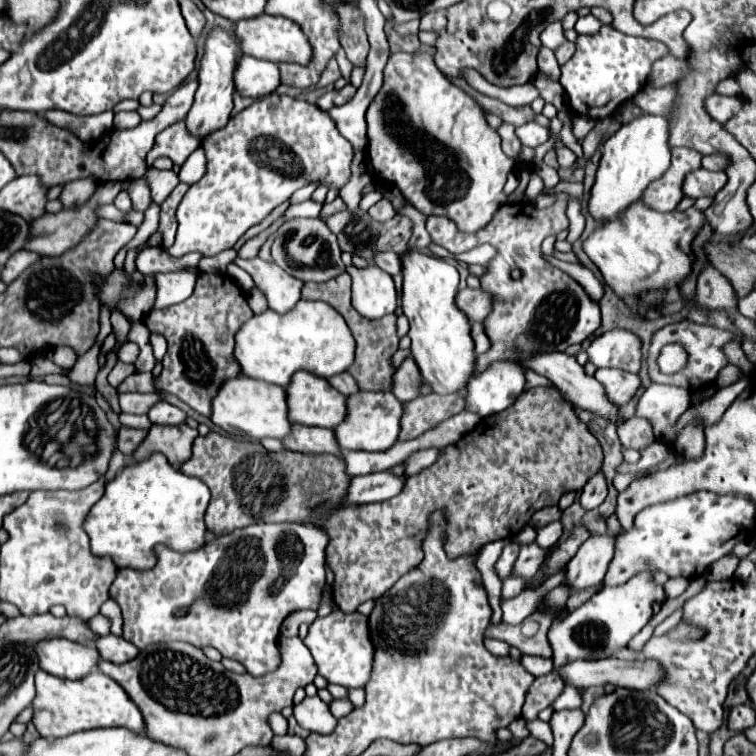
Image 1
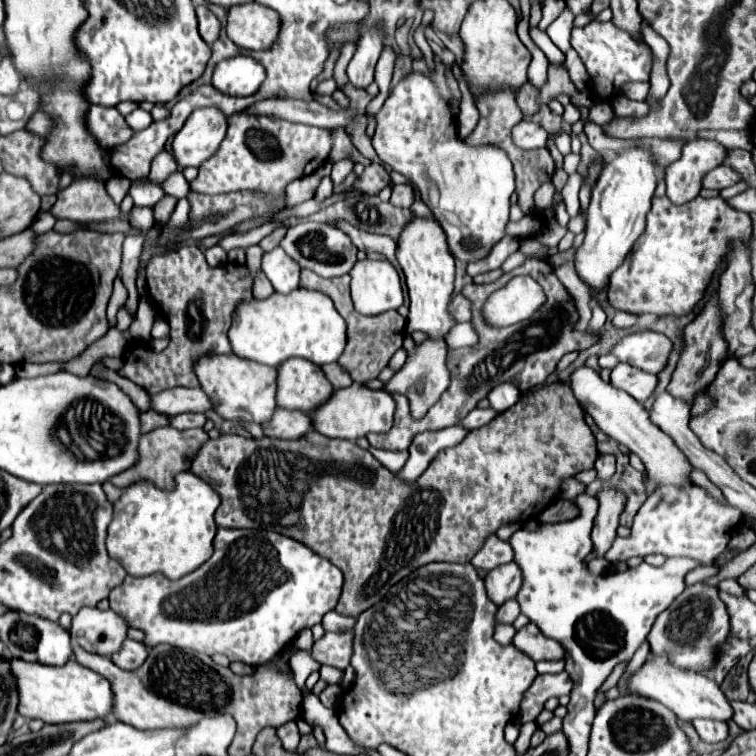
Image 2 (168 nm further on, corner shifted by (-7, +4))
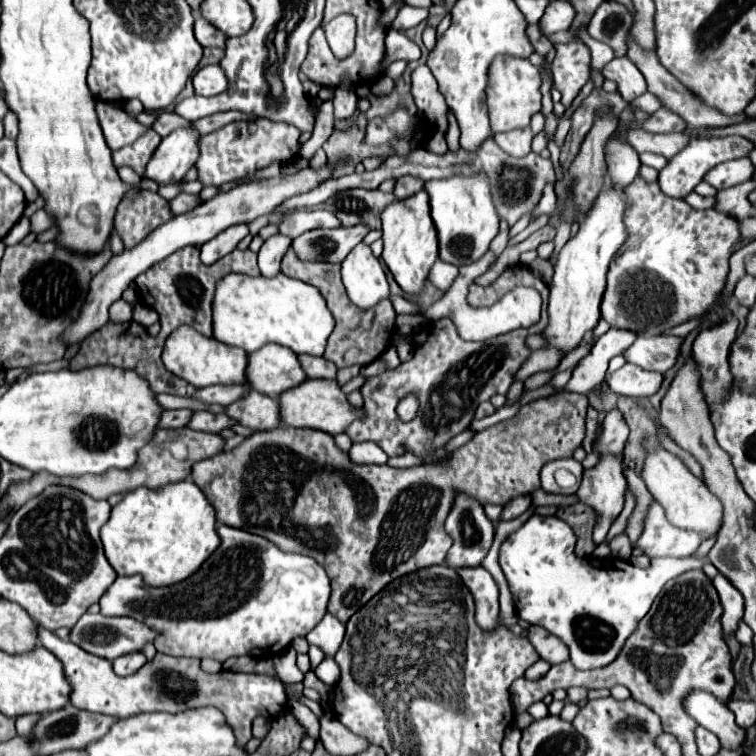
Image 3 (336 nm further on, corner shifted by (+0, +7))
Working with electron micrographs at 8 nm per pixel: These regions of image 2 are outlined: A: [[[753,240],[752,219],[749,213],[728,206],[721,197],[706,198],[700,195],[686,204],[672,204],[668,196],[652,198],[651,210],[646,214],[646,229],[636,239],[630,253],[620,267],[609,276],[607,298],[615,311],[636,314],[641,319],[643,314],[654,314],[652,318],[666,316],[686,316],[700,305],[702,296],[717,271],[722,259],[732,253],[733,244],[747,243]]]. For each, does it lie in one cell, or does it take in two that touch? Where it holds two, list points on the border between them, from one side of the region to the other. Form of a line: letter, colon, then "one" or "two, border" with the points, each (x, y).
A: one

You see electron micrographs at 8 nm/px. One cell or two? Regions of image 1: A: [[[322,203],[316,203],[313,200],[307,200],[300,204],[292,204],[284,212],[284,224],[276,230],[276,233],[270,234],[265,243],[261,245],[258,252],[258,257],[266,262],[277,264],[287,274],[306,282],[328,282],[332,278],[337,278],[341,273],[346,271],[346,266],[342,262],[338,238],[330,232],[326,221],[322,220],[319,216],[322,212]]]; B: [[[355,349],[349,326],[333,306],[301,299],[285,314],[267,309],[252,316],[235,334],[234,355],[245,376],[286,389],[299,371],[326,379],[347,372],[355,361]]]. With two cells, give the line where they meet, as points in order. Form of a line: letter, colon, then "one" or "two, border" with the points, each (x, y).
A: two, border (318, 217), (294, 216), (285, 220)
B: one

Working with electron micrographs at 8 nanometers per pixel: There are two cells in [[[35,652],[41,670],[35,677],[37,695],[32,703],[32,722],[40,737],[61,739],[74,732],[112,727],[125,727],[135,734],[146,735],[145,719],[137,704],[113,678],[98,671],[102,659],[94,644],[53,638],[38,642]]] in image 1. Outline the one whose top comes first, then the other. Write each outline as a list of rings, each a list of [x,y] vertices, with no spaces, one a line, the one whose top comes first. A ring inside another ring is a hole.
[[[53,638],[35,646],[41,669],[49,675],[66,680],[84,680],[99,669],[102,660],[94,644],[81,644]]]
[[[41,669],[36,674],[35,686],[37,695],[32,703],[32,722],[40,737],[61,739],[74,732],[112,727],[125,727],[135,734],[146,735],[145,719],[137,704],[129,699],[121,685],[100,671],[74,681],[49,675]]]

